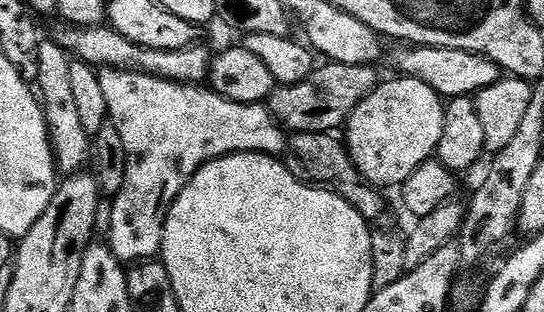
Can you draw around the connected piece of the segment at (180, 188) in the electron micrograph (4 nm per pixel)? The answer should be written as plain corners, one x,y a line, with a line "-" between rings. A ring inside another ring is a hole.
104,68
99,71
99,75
102,92
106,96
108,117
118,128
125,148
125,179
121,190
110,202
112,215
108,218
106,238
107,245
112,247
119,262
135,264
155,259
159,255
169,208
176,203
176,197
184,191
186,184
208,162
228,154
280,156
285,153
286,131
272,117
267,105
238,104
234,100
226,100
221,94
215,94
210,88
171,82
165,78
156,78
153,74
141,74
138,70

